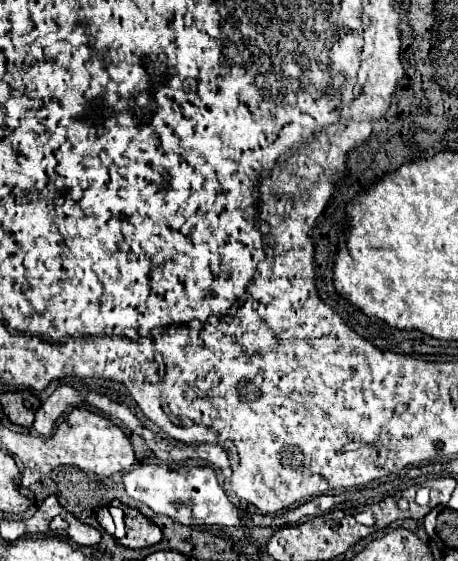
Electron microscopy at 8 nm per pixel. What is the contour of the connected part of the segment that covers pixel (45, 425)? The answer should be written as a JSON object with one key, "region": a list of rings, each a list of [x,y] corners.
{"region":[[[58,386],[36,410],[36,418],[34,418],[34,430],[40,436],[50,436],[54,430],[54,424],[58,422],[58,418],[70,408],[76,406],[76,388],[72,386]]]}

